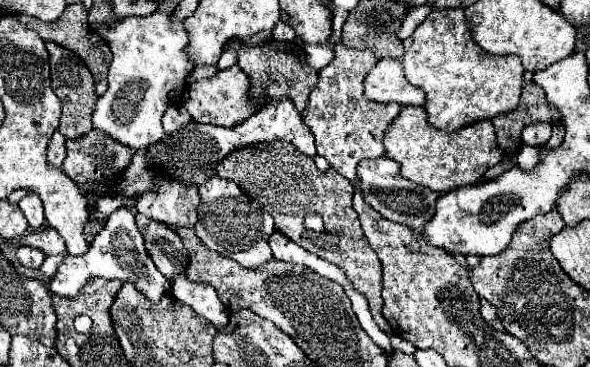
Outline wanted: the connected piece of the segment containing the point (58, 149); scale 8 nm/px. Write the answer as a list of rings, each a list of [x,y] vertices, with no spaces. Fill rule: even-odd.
[[[57,130],[49,142],[49,150],[47,150],[47,158],[49,164],[53,166],[61,166],[65,160],[65,136]]]

